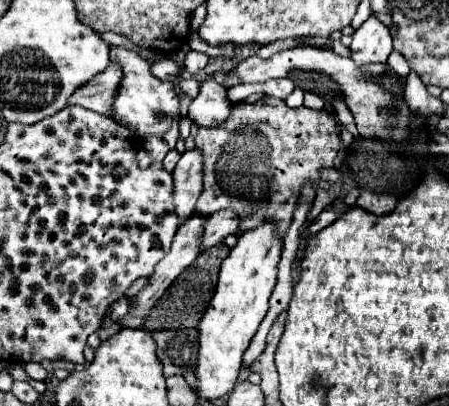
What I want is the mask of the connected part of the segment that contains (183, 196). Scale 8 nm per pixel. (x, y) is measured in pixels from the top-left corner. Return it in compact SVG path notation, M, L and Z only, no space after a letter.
M197 149L181 155L173 171L173 201L179 219L187 221L195 213L195 203L203 191L203 157Z

